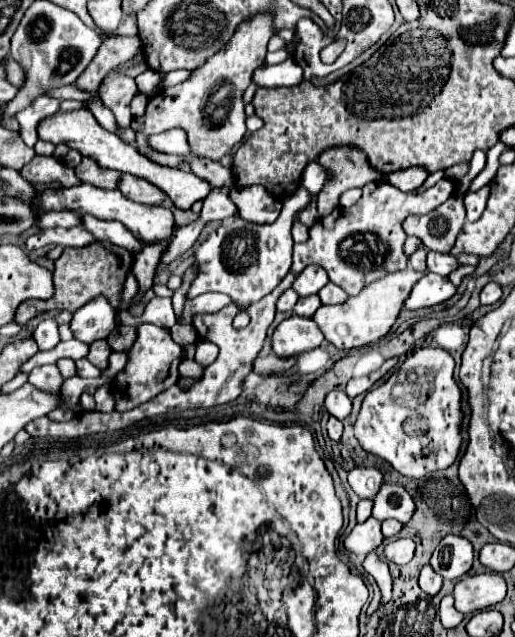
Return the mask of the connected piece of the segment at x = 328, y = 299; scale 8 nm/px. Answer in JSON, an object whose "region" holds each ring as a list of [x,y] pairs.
{"region":[[[328,282],[328,284],[318,292],[318,296],[320,296],[322,304],[342,304],[344,300],[348,300],[348,294],[346,294],[340,286],[336,286],[336,284],[332,284],[332,282]]]}

